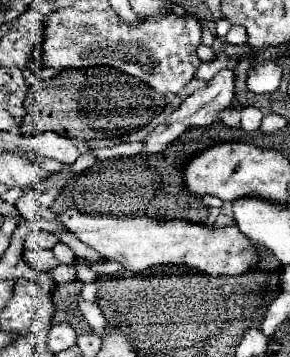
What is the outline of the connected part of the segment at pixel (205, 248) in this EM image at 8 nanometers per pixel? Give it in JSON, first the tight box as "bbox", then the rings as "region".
{"bbox":[59,209,261,277],"region":[[[69,209],[59,215],[61,223],[85,245],[99,251],[103,257],[121,263],[131,273],[141,273],[153,265],[187,265],[187,267],[199,267],[199,271],[211,275],[211,277],[237,277],[249,271],[251,265],[261,261],[261,255],[253,241],[239,233],[237,225],[227,227],[207,227],[199,223],[191,223],[185,219],[173,219],[173,221],[155,221],[149,217],[103,217],[103,215],[87,215],[79,213],[77,209]]]}

